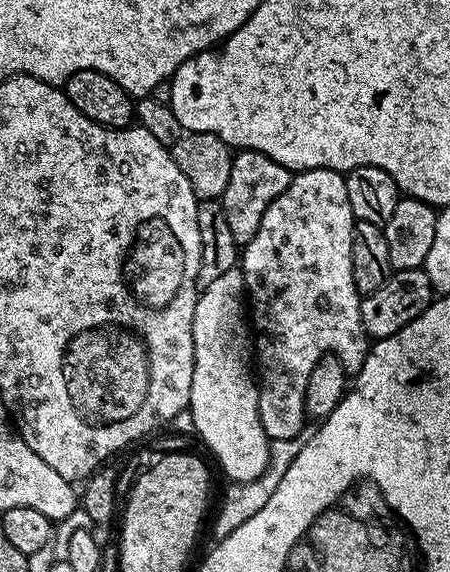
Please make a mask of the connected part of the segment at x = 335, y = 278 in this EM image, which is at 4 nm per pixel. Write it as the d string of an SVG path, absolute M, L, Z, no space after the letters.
M314 168L308 172L300 172L292 175L291 184L282 194L265 210L265 218L261 218L261 226L257 226L257 234L241 248L241 267L243 281L247 287L249 297L249 320L254 328L253 356L257 361L257 383L259 385L259 413L261 414L261 426L265 430L267 439L293 438L302 431L305 421L308 419L305 410L305 386L309 383L309 373L322 356L336 356L345 366L348 377L358 376L361 366L365 362L369 351L369 337L363 329L361 322L361 310L359 309L360 294L353 282L353 234L355 233L355 215L349 206L349 190L347 178L344 173L335 172L331 168Z

